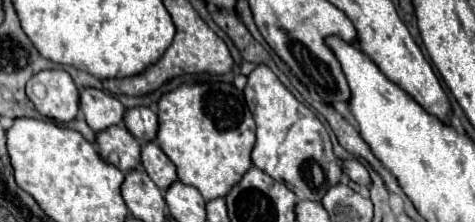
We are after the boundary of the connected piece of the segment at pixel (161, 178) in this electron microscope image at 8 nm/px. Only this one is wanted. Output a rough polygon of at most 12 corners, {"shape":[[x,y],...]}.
{"shape":[[142,145],[142,167],[164,191],[176,181],[176,167],[164,151]]}

